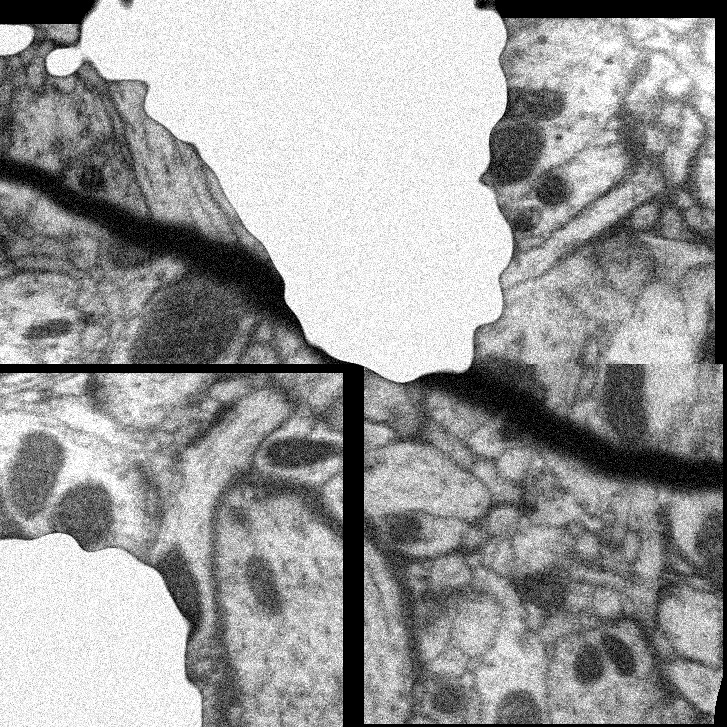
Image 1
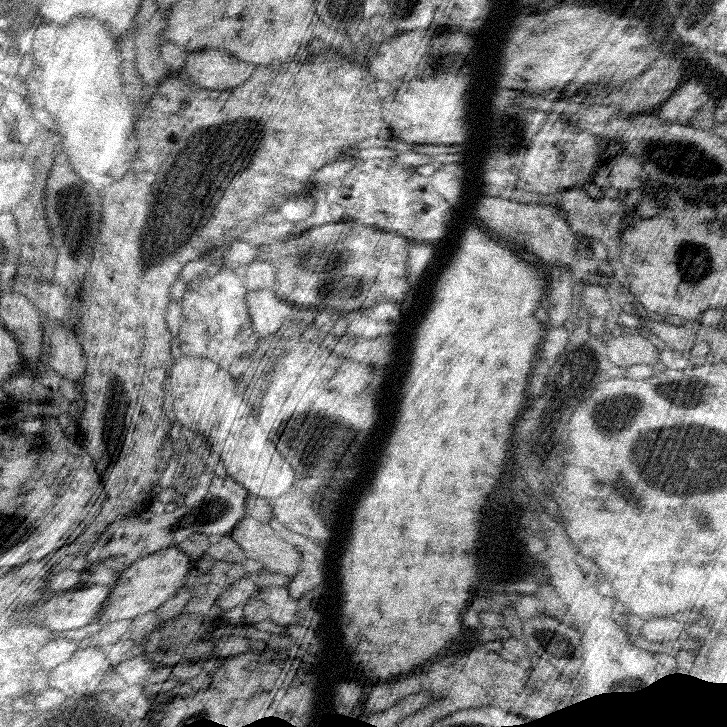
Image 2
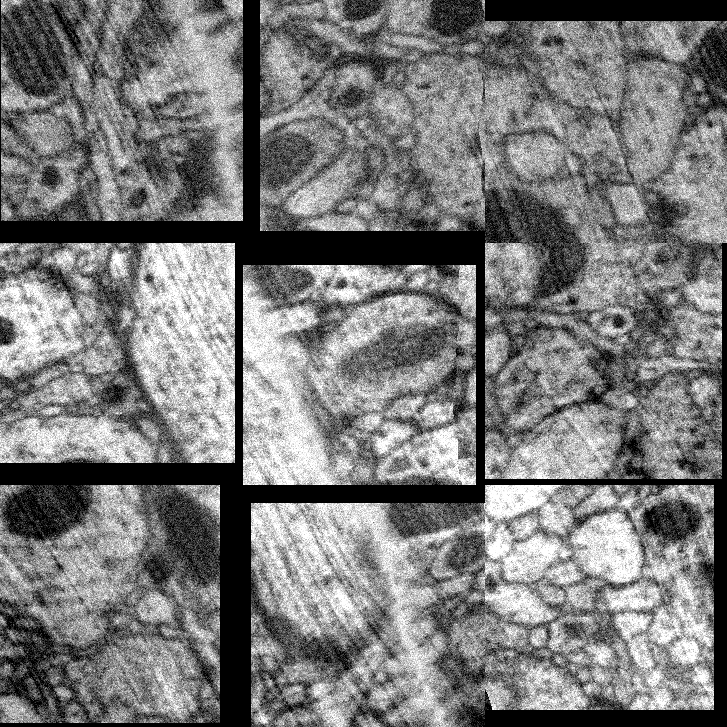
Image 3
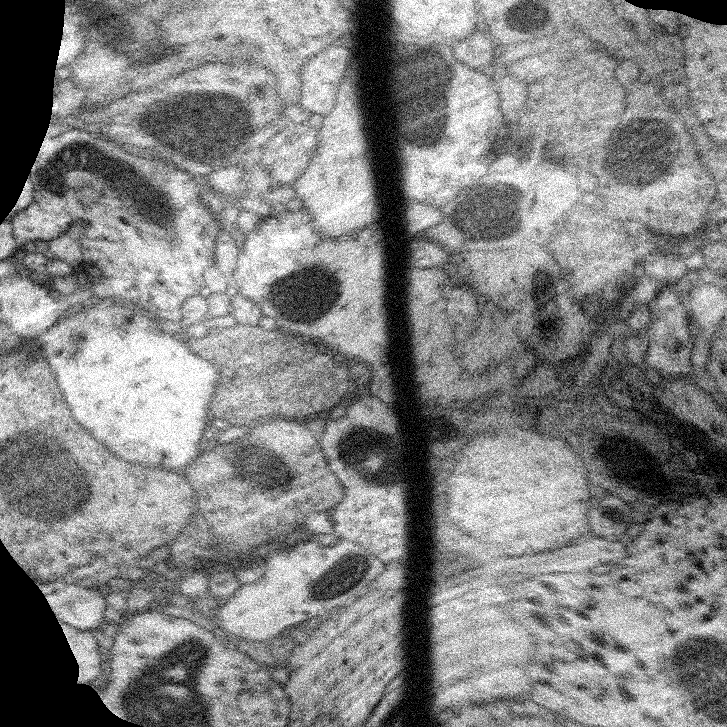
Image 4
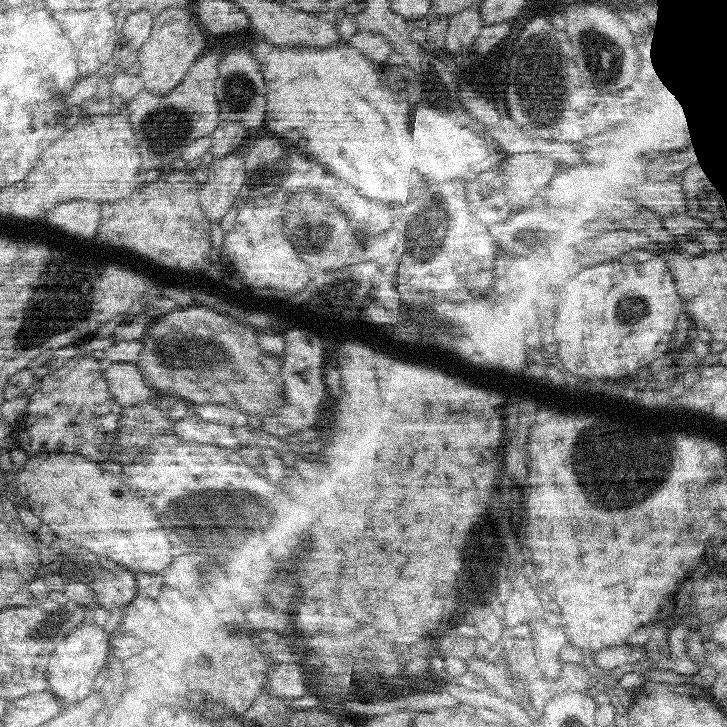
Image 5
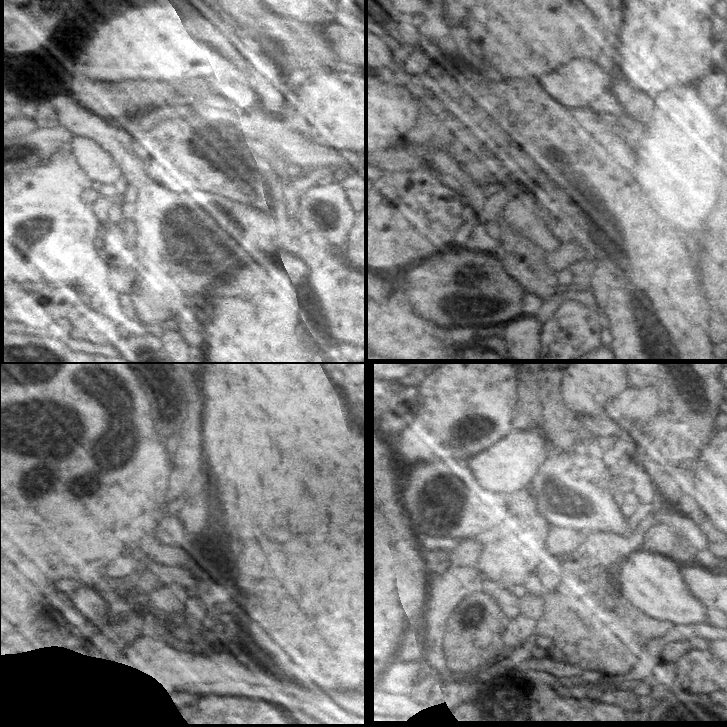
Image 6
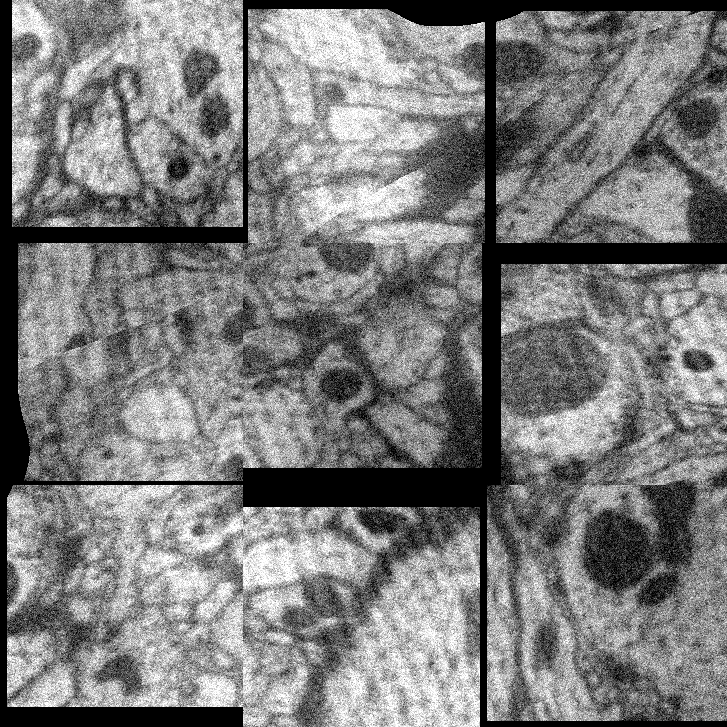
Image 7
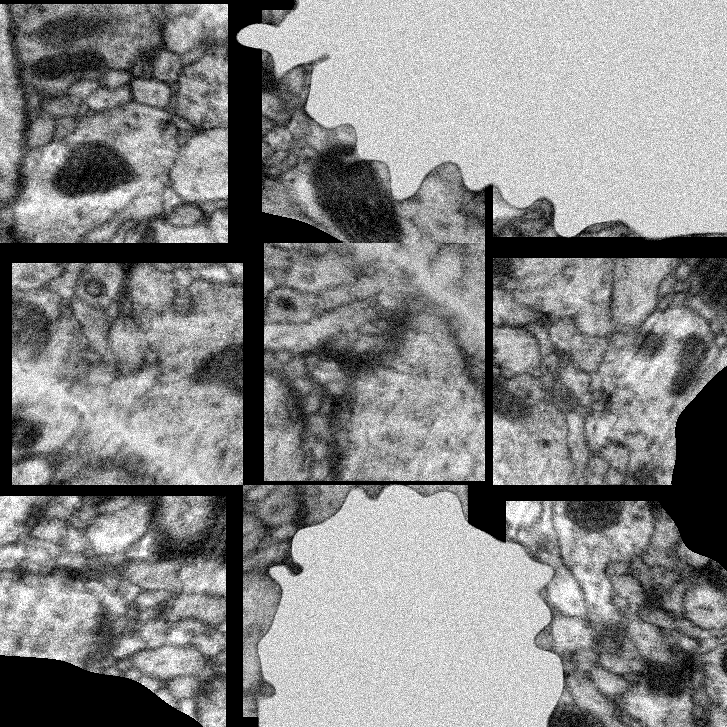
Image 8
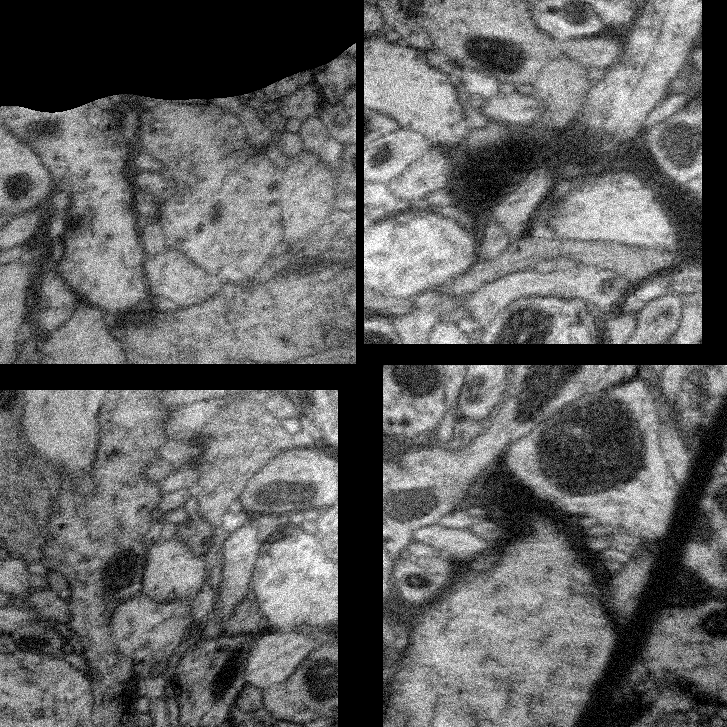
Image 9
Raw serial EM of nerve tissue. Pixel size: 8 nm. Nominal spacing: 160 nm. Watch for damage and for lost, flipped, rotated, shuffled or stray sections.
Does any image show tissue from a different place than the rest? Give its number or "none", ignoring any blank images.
4

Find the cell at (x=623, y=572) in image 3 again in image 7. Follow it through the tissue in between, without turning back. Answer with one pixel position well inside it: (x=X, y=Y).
(x=41, y=701)

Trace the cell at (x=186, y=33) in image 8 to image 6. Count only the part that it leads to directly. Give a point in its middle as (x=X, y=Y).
(x=522, y=337)

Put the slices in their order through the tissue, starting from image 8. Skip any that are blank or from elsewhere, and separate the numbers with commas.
8, 3, 5, 2, 6, 9, 7, 1

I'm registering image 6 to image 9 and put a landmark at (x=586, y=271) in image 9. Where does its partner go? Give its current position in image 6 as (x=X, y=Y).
(x=163, y=106)

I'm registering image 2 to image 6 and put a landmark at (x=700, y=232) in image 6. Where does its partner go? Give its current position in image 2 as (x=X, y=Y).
(x=70, y=199)

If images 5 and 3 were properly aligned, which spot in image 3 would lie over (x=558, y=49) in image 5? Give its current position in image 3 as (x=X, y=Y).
(x=6, y=20)

